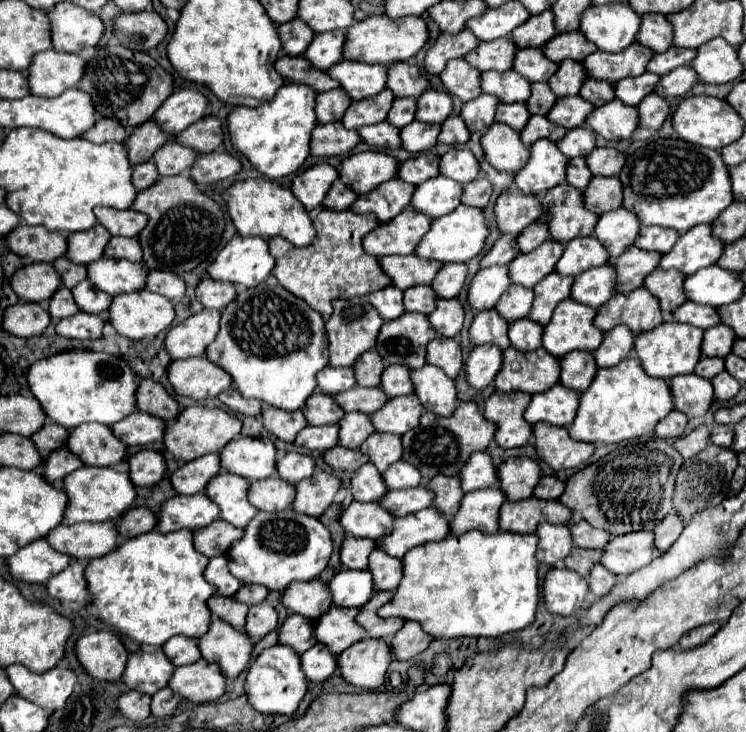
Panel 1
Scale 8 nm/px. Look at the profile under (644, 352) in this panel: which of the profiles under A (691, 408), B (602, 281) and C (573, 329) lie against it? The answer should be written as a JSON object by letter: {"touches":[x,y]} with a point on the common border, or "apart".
{"A":{"touches":[681,374]},"B":"apart","C":"apart"}

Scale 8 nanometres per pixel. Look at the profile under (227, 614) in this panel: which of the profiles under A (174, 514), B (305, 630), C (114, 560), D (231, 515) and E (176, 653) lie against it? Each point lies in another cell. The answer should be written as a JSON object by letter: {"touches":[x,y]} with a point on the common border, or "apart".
{"A":"apart","B":"apart","C":{"touches":[208,606]},"D":"apart","E":"apart"}

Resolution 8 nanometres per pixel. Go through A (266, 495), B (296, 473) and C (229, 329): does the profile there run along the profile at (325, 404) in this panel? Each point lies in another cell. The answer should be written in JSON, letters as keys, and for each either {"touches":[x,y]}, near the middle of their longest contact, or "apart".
{"A":"apart","B":"apart","C":{"touches":[308,398]}}

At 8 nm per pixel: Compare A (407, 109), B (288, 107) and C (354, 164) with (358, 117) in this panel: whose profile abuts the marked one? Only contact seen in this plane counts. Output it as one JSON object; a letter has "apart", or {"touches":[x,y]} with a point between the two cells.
{"A":{"touches":[389,108]},"B":"apart","C":"apart"}

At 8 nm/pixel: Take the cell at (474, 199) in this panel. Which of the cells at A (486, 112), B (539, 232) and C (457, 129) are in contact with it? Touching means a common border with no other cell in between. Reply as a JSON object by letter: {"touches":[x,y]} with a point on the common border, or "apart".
{"A":"apart","B":"apart","C":"apart"}

